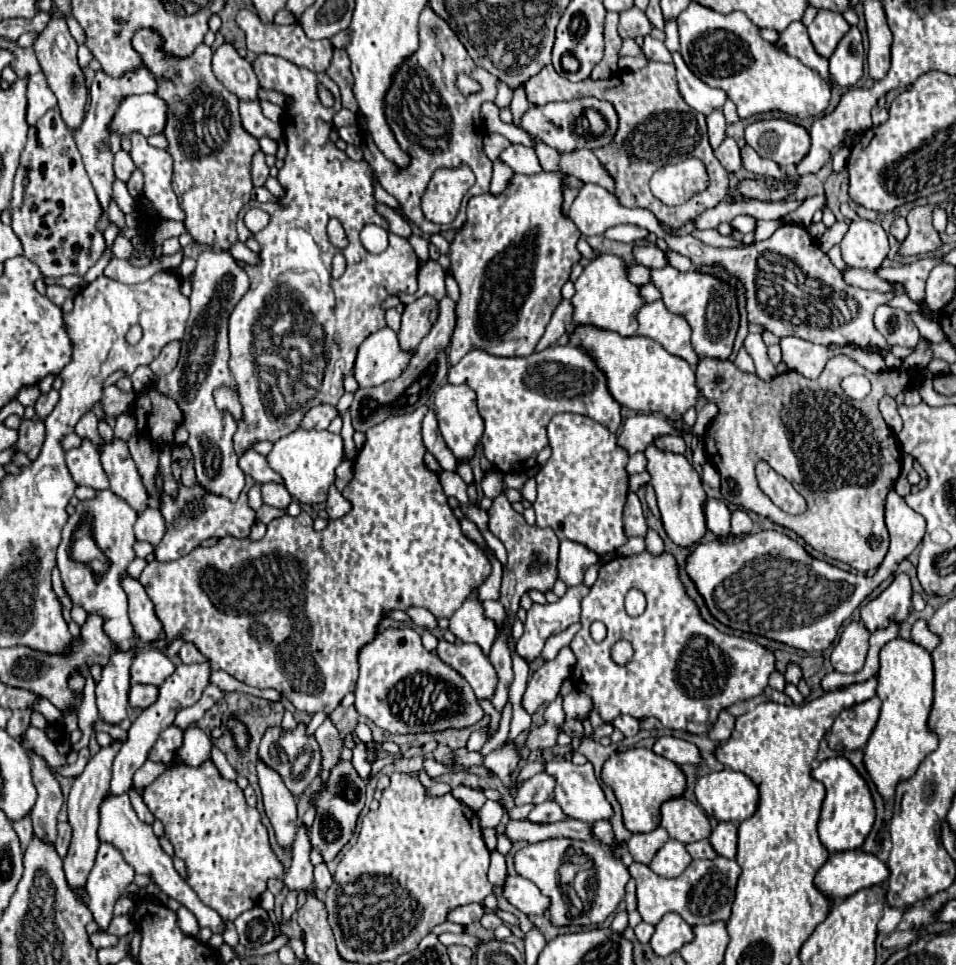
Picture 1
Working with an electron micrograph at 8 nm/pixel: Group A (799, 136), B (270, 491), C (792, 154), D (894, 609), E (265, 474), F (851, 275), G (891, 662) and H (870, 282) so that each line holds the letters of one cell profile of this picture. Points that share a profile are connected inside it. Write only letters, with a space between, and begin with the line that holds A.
A C
B
D
E
F H
G

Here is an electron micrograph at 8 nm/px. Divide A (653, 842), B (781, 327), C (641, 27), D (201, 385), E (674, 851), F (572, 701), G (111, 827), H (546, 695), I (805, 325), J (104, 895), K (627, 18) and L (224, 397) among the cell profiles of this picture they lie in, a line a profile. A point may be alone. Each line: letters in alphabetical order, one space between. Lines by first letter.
A
B I
C K
D
E
F
G
H
J
L

